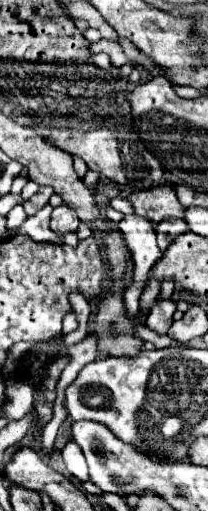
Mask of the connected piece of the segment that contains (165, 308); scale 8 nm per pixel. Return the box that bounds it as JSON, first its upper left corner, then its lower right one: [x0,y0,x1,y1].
[147,298,177,334]

